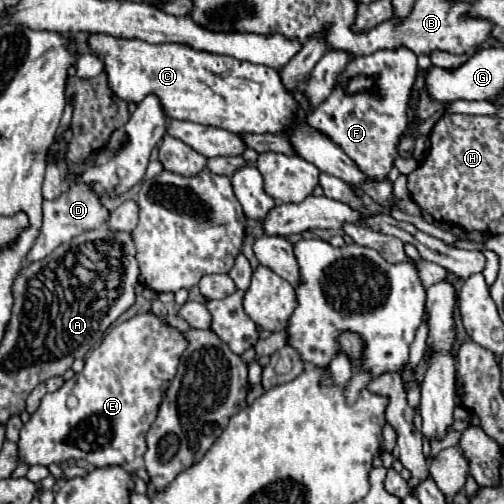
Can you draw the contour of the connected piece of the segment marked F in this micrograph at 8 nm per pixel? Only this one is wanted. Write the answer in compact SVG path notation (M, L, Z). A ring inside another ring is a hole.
M404 47L398 51L376 51L374 55L352 59L338 75L338 83L330 97L316 107L306 121L310 127L318 129L332 143L336 143L352 161L356 161L358 169L366 173L368 179L384 181L394 167L398 157L398 141L408 127L408 103L416 71L416 55ZM358 75L374 77L374 89L348 93L348 81Z

